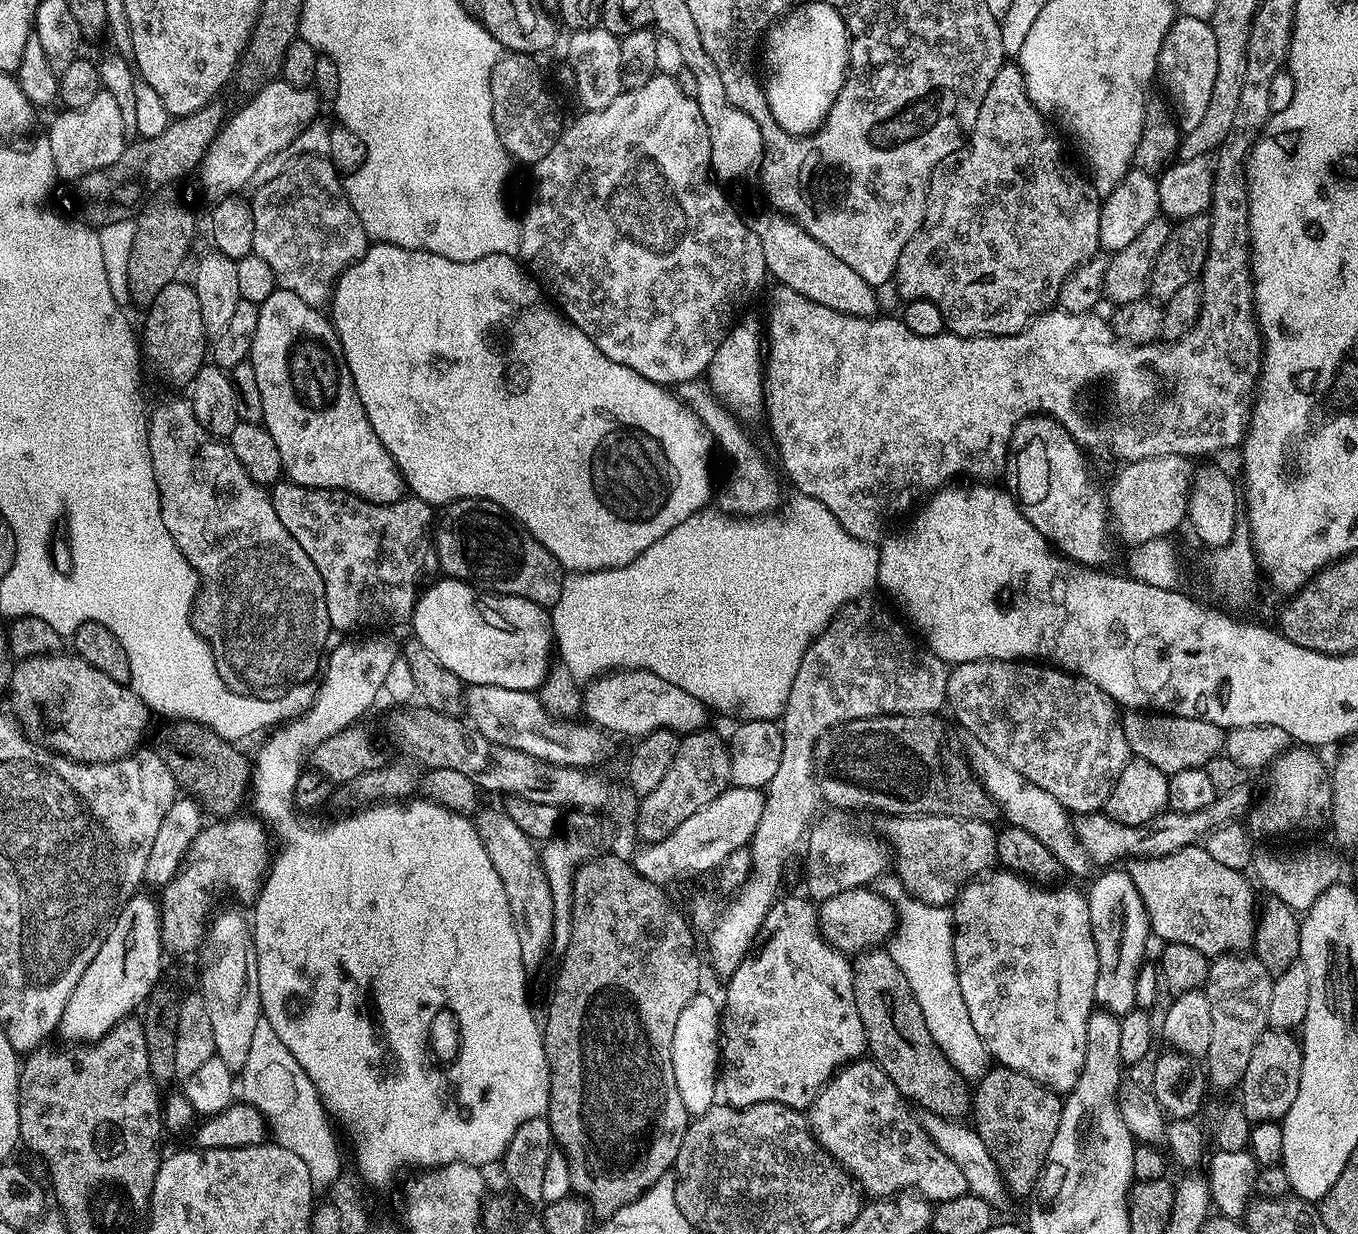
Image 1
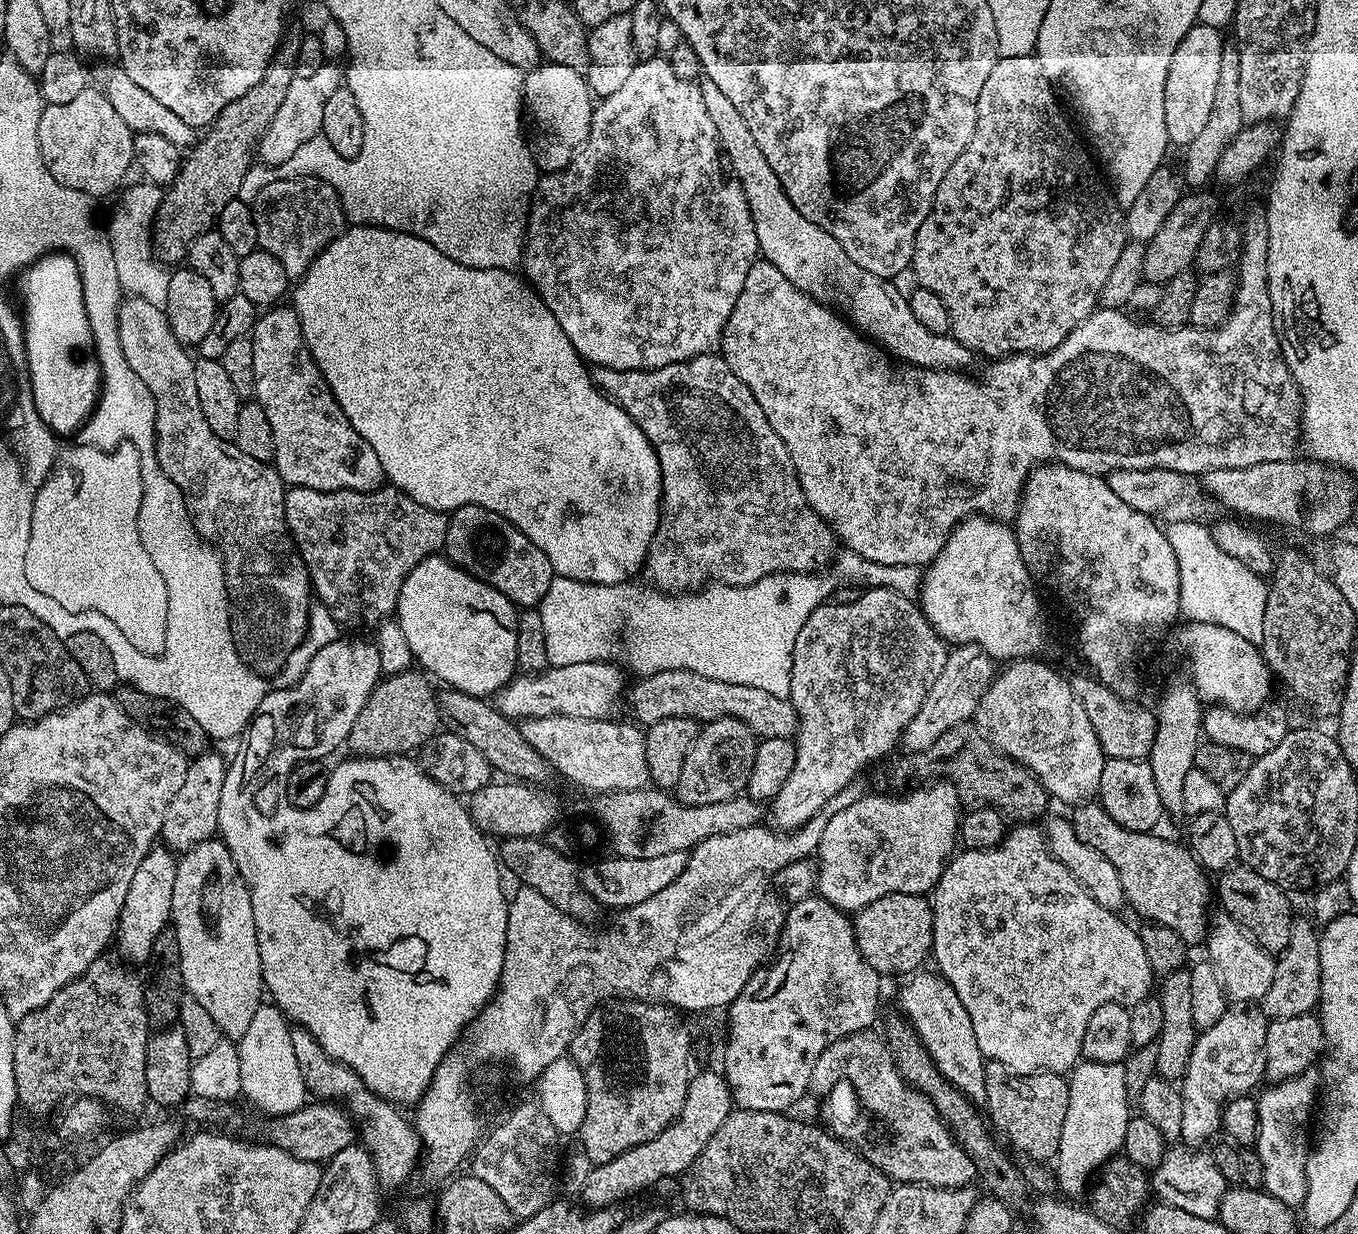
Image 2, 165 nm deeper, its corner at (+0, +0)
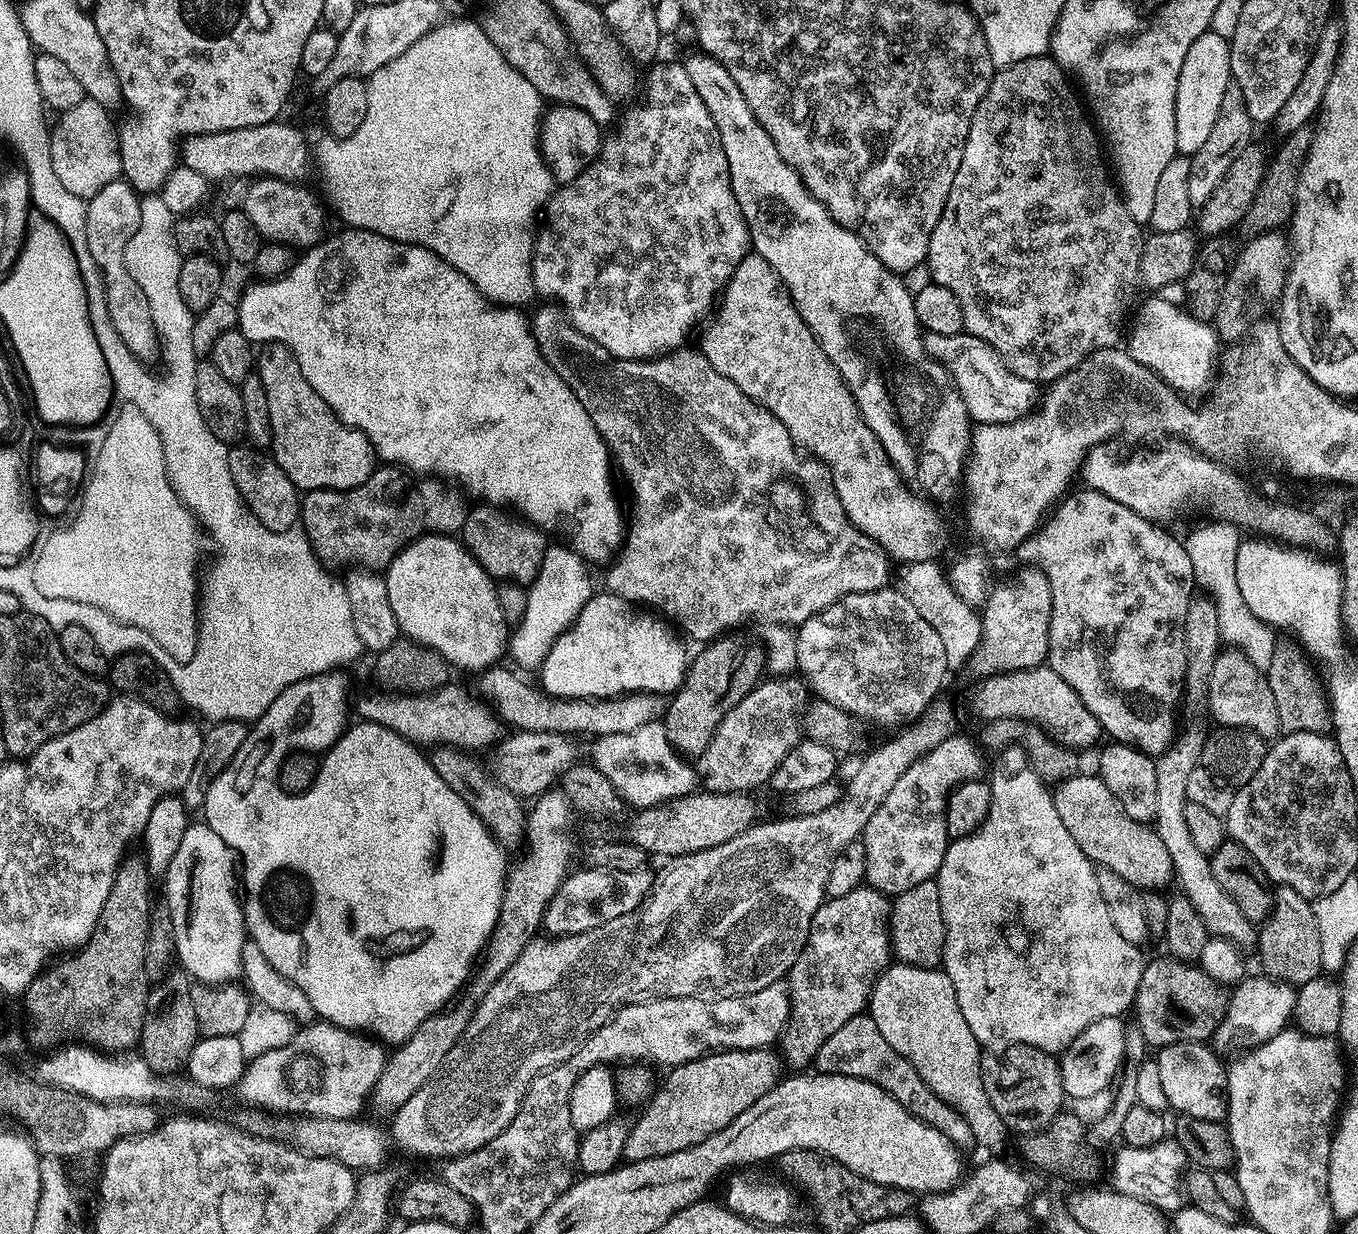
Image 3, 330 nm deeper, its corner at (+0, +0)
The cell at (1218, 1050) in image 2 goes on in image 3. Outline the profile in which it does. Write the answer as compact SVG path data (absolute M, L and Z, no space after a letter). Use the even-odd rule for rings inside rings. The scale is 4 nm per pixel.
M1267 974L1259 975L1245 975L1231 991L1228 1012L1214 1037L1217 1049L1224 1048L1227 1044L1237 1044L1237 1049L1240 1050L1255 1048L1257 1044L1270 1039L1271 1036L1277 1036L1289 1027L1296 1001L1296 988L1284 980L1274 980Z

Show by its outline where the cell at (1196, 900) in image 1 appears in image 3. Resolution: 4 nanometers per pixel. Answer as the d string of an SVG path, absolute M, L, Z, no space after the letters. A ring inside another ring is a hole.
M1077 774L1062 781L1052 792L1054 806L1082 854L1086 854L1093 865L1118 874L1118 878L1126 878L1126 882L1138 889L1164 890L1168 883L1171 885L1174 877L1170 854L1166 854L1166 846L1162 846L1162 838L1158 838L1155 827L1130 818L1099 775L1084 775Z

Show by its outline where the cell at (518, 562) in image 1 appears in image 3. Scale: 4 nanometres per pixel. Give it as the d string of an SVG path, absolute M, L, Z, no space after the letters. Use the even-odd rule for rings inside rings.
M487 502L477 505L477 508L476 505L469 507L466 526L462 526L458 534L464 547L493 580L512 580L515 584L531 585L540 573L545 551L550 544L549 537L527 520L503 507Z

